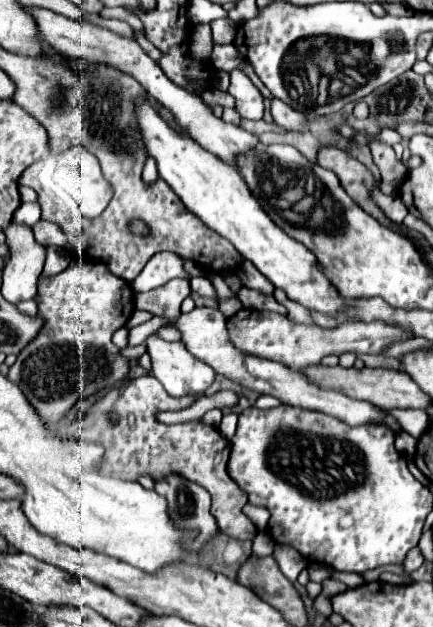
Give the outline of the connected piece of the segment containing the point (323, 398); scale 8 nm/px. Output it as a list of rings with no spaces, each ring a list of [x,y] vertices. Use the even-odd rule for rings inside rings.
[[[196,307],[190,313],[182,313],[176,319],[176,329],[182,331],[182,341],[186,345],[186,349],[198,357],[200,361],[208,363],[218,375],[228,377],[230,381],[240,383],[242,387],[248,387],[256,393],[268,393],[268,395],[276,395],[282,403],[288,405],[296,405],[302,409],[312,409],[312,411],[322,411],[328,413],[332,417],[338,417],[340,421],[348,423],[348,425],[366,425],[366,423],[382,423],[386,427],[390,427],[392,431],[400,431],[400,423],[386,413],[384,409],[376,407],[374,403],[368,401],[358,401],[352,399],[336,389],[326,391],[322,387],[316,387],[316,383],[308,383],[308,379],[304,379],[304,375],[300,375],[298,371],[290,371],[288,367],[284,367],[282,363],[272,363],[266,359],[256,359],[250,355],[240,353],[230,341],[228,341],[228,331],[226,331],[226,317],[216,309],[216,307]]]

